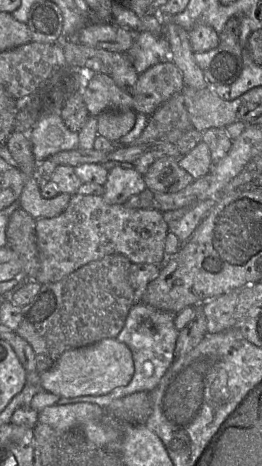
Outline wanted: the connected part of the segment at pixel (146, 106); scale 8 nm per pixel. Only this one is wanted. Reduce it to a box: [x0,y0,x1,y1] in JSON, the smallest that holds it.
[133,61,184,116]

